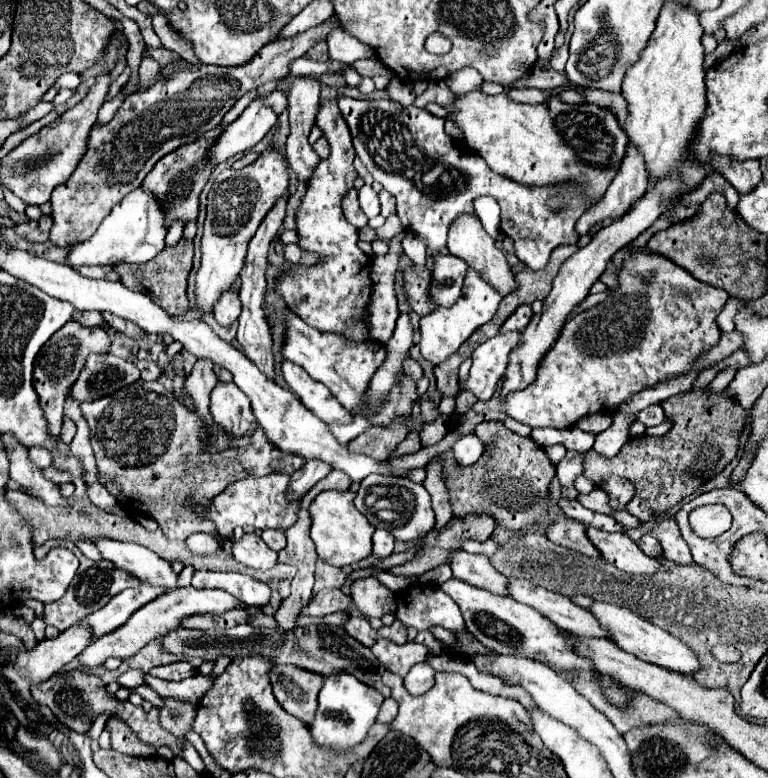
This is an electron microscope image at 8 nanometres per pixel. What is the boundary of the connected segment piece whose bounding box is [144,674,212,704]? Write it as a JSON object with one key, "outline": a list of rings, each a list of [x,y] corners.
{"outline":[[[150,674],[144,676],[144,684],[148,684],[152,690],[156,690],[162,698],[176,698],[176,700],[188,700],[192,704],[198,704],[202,696],[212,688],[212,680],[208,680],[202,674],[190,676],[188,680],[180,682],[164,682]]]}

